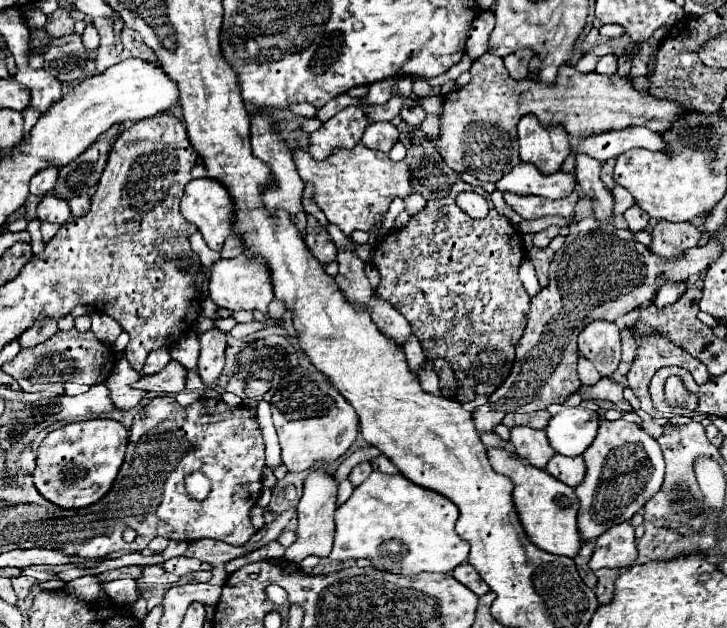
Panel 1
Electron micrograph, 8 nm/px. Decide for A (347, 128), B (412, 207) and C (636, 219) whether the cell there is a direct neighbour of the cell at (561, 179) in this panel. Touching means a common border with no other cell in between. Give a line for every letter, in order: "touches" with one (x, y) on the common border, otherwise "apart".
A: apart
B: apart
C: apart

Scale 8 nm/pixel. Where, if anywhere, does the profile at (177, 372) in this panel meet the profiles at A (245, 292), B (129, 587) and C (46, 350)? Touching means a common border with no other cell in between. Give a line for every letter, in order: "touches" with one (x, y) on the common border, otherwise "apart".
A: apart
B: apart
C: apart

